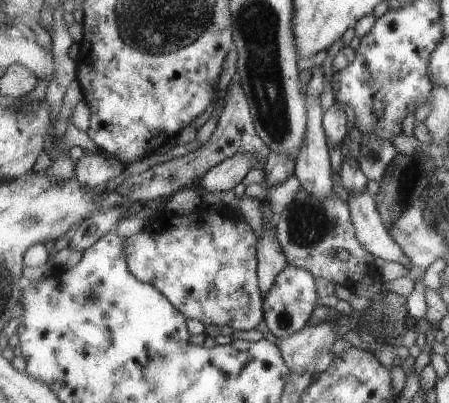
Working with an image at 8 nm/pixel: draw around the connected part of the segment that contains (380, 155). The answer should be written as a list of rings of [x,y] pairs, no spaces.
[[[372,138],[363,147],[358,162],[370,181],[380,183],[398,154],[398,150],[392,146],[390,141]]]

